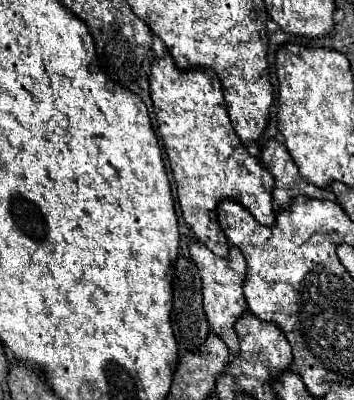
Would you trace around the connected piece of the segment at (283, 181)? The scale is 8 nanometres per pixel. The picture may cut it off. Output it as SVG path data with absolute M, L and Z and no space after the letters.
M268 141L262 149L262 163L274 175L276 183L274 183L272 195L274 195L274 203L278 209L288 209L290 203L298 195L336 201L336 195L332 193L332 189L320 189L320 187L314 187L300 179L298 167L282 143Z

